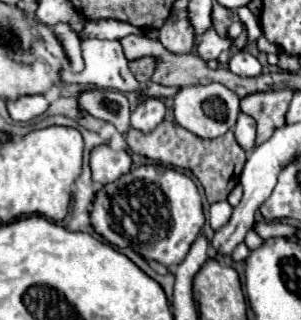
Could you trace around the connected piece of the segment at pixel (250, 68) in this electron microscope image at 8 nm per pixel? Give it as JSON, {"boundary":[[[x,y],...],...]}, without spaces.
{"boundary":[[[237,51],[235,55],[231,55],[229,69],[241,77],[255,77],[261,73],[259,61],[253,55],[249,55],[247,51]]]}

